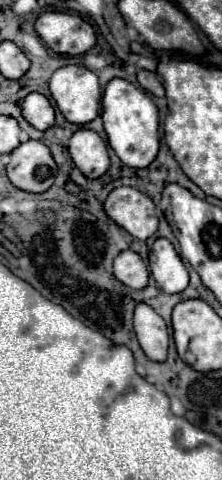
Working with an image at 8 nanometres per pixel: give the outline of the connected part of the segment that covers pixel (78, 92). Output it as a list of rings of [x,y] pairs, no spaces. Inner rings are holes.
[[[65,65],[57,69],[49,81],[51,97],[75,125],[85,125],[99,115],[101,87],[93,71],[83,65]]]

